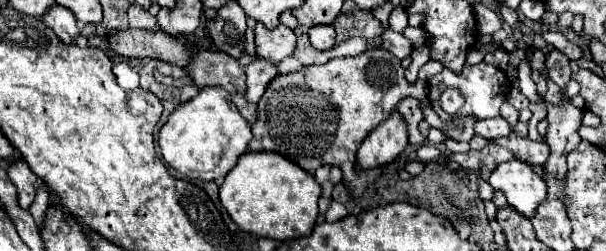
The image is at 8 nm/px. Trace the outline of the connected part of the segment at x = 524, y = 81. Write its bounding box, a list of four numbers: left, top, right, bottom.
[519,55,543,103]

